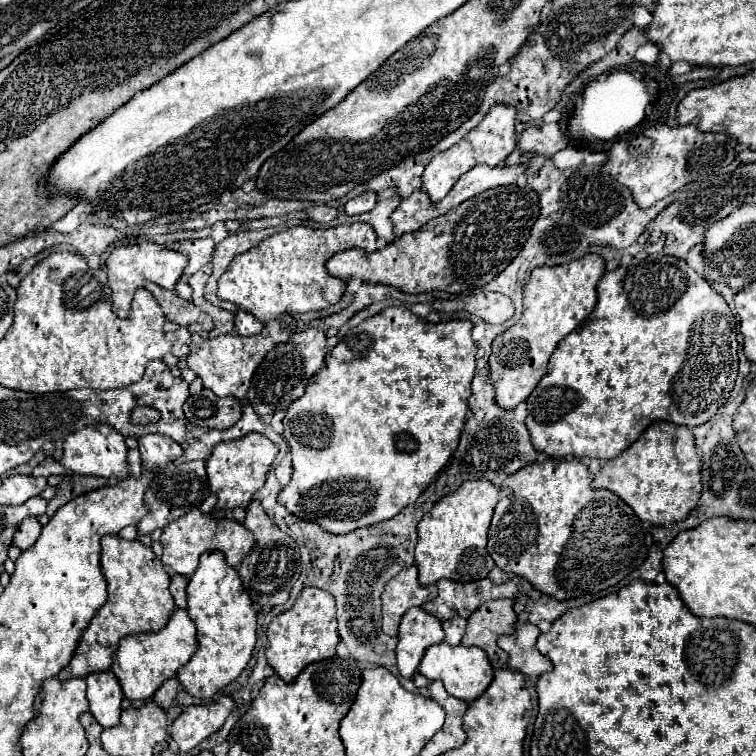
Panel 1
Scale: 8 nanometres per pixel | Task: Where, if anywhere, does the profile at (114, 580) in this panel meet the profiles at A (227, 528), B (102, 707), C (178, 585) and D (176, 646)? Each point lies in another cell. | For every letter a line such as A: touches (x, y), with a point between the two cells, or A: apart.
A: touches (164, 567)
B: touches (97, 672)
C: touches (170, 593)
D: touches (140, 632)

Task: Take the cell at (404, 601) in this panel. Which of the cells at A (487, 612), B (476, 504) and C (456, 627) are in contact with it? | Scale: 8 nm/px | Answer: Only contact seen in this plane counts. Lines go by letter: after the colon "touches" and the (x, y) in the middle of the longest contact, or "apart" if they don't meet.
A: apart
B: touches (419, 580)
C: apart

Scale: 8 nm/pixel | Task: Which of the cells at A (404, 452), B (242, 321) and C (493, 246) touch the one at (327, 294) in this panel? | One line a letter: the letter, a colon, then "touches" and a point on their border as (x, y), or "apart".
A: apart
B: touches (253, 315)
C: touches (342, 251)

